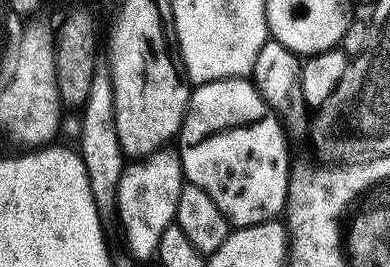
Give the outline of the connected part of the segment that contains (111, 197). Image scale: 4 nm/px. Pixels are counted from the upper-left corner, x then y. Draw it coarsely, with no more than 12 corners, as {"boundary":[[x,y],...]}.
{"boundary":[[107,66],[82,108],[78,154],[101,224],[126,166]]}

